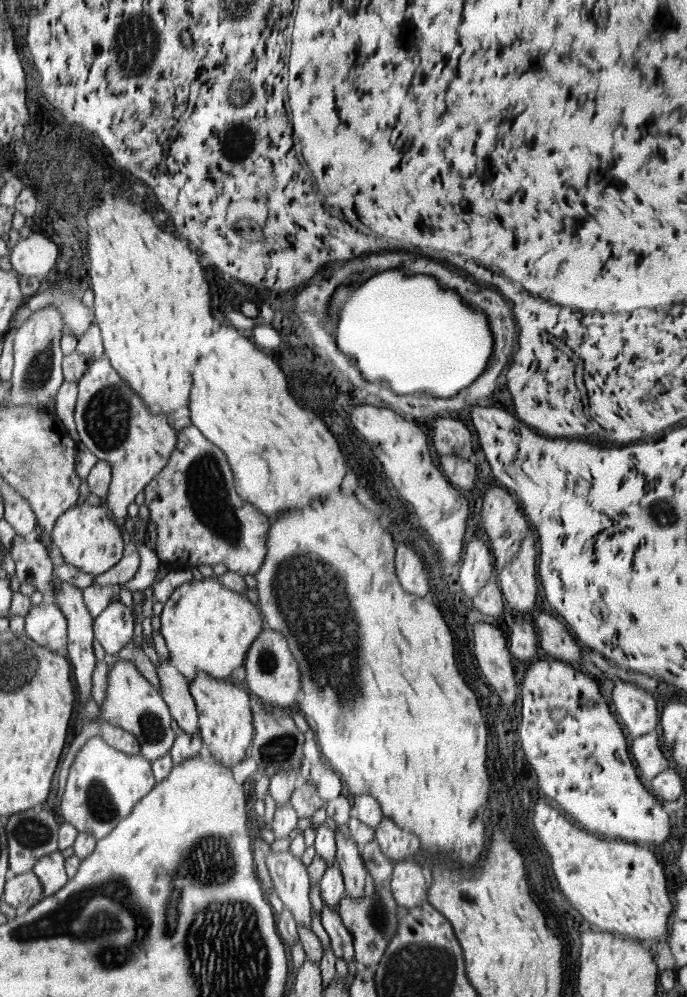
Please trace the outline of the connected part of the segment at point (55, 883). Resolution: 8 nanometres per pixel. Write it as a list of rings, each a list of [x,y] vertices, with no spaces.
[[[60,851],[39,858],[32,871],[40,879],[46,897],[52,896],[70,879],[65,869],[65,858]]]

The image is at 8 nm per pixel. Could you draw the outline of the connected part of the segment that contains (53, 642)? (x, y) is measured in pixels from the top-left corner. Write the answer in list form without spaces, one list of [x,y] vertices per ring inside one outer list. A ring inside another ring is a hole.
[[[56,603],[33,605],[25,616],[24,634],[45,649],[67,657],[66,617]]]

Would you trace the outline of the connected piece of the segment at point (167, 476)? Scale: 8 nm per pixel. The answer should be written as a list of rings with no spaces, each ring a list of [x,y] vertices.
[[[194,425],[182,428],[177,433],[177,445],[166,466],[144,489],[145,505],[149,508],[150,520],[156,522],[158,543],[156,550],[162,564],[177,569],[189,570],[201,564],[225,564],[228,571],[238,573],[241,577],[255,574],[264,562],[267,547],[268,517],[254,505],[245,501],[236,492],[234,474],[228,466],[228,460],[220,448],[200,434]]]

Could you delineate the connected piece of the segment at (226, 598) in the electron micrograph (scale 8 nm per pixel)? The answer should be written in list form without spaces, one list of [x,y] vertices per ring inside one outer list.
[[[205,578],[204,581],[192,580],[176,587],[170,598],[163,603],[160,613],[160,631],[169,650],[170,663],[191,683],[198,671],[205,672],[215,679],[233,675],[232,672],[245,664],[245,658],[252,642],[266,627],[258,604],[253,604],[246,595],[230,590],[220,580]]]

